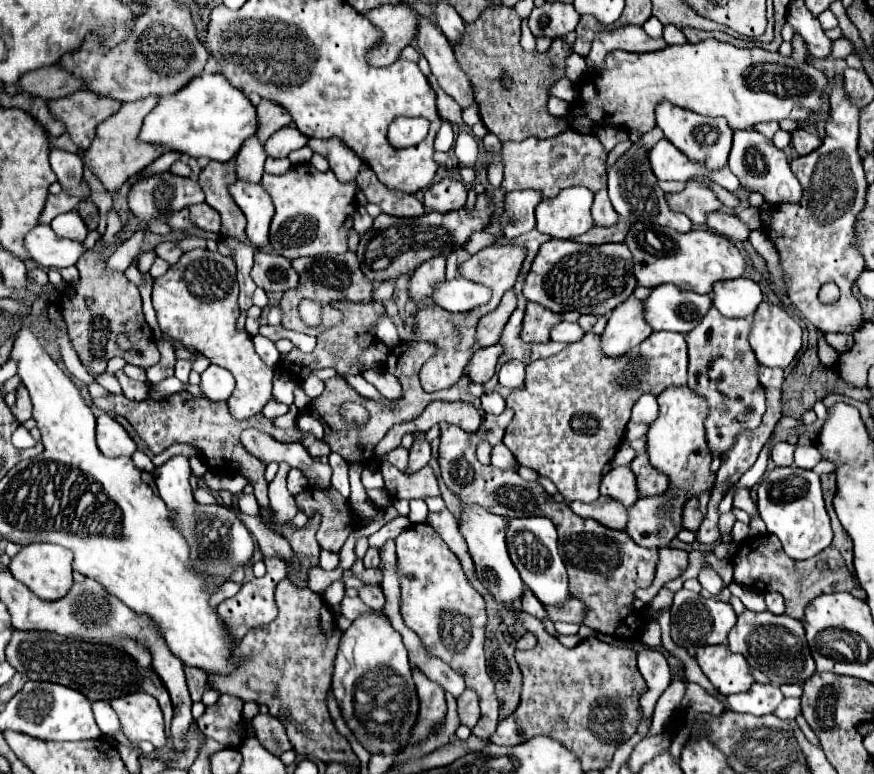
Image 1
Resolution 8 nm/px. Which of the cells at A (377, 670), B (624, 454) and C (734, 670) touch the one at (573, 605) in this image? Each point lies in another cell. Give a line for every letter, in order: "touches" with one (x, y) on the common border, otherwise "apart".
A: apart
B: apart
C: apart

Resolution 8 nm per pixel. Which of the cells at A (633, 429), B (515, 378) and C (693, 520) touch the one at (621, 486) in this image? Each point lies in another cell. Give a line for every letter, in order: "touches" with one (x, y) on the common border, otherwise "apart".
A: apart
B: apart
C: apart

